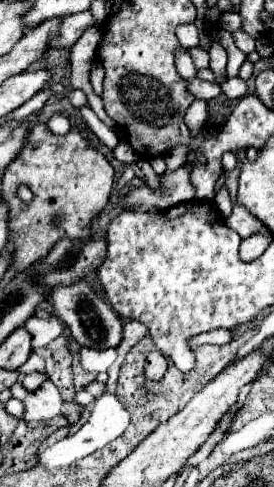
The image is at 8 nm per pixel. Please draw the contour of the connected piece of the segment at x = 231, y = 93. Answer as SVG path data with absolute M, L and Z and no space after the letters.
M231 77L221 83L221 91L225 93L227 99L241 99L247 93L247 85L239 77Z

